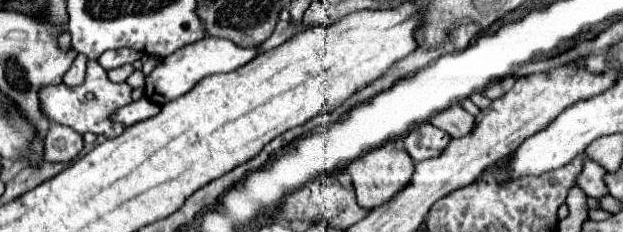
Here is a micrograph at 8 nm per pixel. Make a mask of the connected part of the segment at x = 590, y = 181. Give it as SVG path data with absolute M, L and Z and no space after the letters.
M585 161L585 167L583 167L583 173L579 175L577 179L577 185L593 199L601 199L607 195L607 187L603 185L603 175L605 175L605 169L601 165L597 165L595 161Z

